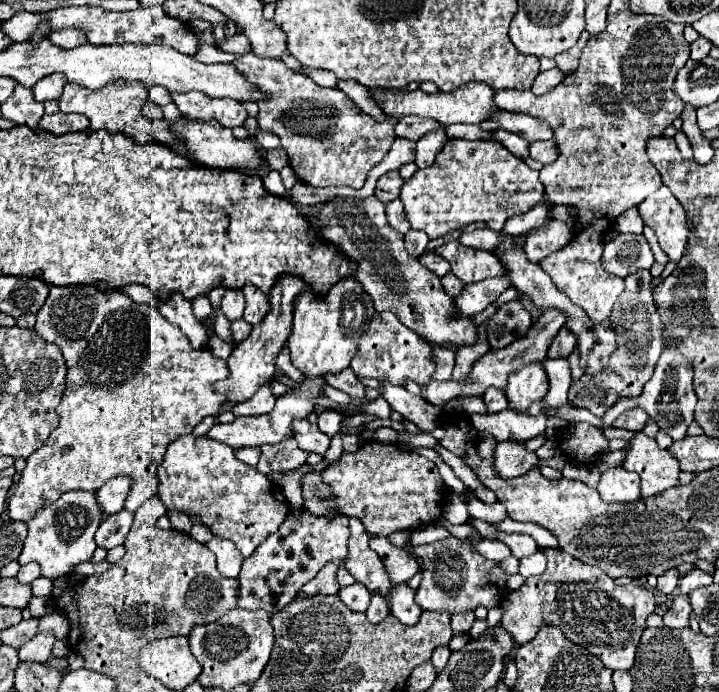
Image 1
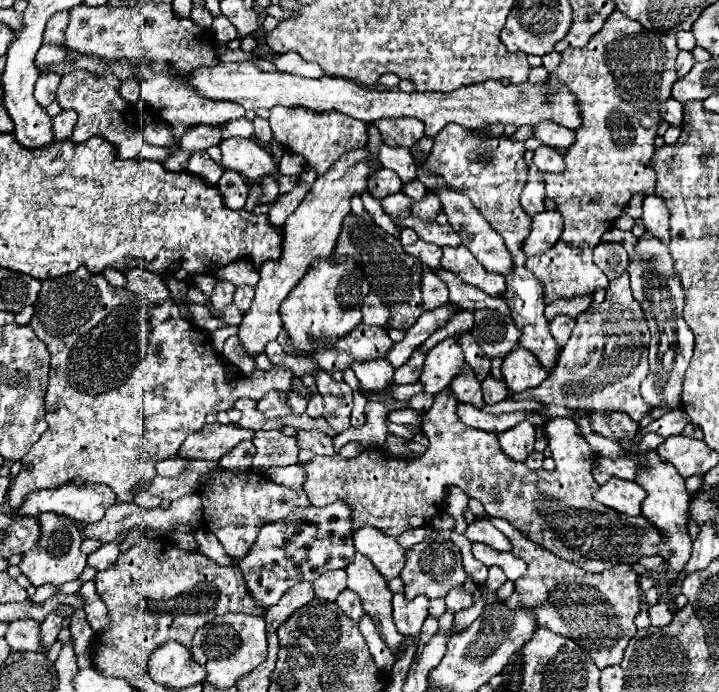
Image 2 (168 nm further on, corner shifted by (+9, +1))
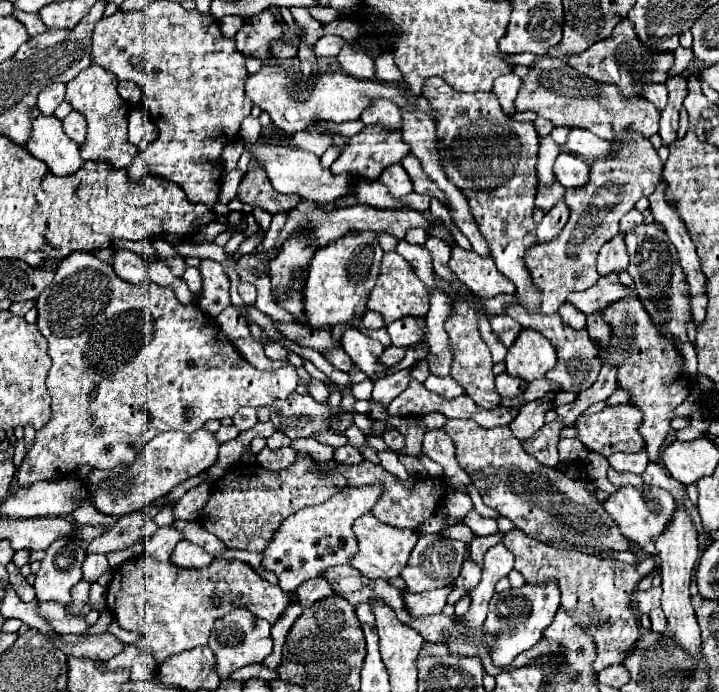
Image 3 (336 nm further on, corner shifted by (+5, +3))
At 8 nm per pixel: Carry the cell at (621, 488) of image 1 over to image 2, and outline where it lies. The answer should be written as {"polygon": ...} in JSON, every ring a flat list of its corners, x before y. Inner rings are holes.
{"polygon":[[611,477,605,485,599,487,599,491,595,493,595,501,627,515,639,515,645,495,647,493,643,491,643,487,639,487,635,481]]}

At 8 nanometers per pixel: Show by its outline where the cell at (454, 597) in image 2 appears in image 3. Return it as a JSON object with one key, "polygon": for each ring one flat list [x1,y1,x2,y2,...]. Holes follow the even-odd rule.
{"polygon":[[469,551,465,555,465,563,463,563,463,569,459,573,459,577,455,579,455,587,465,587,465,589,475,589,475,585,479,583,481,579,481,567,471,559]]}

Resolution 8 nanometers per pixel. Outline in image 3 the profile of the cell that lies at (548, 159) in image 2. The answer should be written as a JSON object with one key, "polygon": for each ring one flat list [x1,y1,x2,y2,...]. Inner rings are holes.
{"polygon":[[559,153,555,161,555,177,565,189,579,189,589,181,589,165,571,153]]}

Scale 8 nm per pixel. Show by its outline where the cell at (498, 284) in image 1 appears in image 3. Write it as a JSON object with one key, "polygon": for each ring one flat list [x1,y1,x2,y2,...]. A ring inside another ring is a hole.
{"polygon":[[387,347,385,351,383,351,383,355,379,357,379,363,383,365,383,367,387,367,387,369,393,369,403,357,405,357,405,351,407,349,403,349,403,347]]}

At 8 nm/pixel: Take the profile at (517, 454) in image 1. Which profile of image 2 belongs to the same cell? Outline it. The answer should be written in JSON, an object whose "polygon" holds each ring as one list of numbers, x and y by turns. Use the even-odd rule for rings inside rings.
{"polygon":[[519,423,511,429,507,429,505,433,501,433,499,443,501,443,501,451,509,459,525,461,533,451,535,427,531,427,531,423]]}

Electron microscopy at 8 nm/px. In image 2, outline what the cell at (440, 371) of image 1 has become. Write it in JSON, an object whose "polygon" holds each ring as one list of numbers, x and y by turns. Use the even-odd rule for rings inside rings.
{"polygon":[[415,349,413,355,409,357,409,361,395,371,395,383,399,383,399,385,401,383,417,383,419,375,423,371,423,361,425,361,425,351]]}

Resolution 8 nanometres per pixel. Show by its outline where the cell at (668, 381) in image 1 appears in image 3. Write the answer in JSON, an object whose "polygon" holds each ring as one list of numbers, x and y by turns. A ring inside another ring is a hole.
{"polygon":[[643,223,625,235,625,245,629,253,629,273,635,279,635,289,645,305,647,313,655,319,657,329,665,325,677,341,689,341,685,333,685,325,691,319,689,297,687,297,687,279,683,277,683,269,679,269,679,259,675,253,675,245,667,241,667,233,655,223]]}

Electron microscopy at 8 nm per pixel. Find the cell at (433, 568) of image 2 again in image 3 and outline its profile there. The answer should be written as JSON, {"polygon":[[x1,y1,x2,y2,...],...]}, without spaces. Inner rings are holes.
{"polygon":[[441,533,421,535,415,549,411,551,407,569,403,569,403,573,401,573,401,577,405,579,407,591,421,593,427,589,439,589,445,585,453,585,453,581,459,575,459,569,463,565,463,555,465,555,465,543,461,543,461,541,453,541]]}

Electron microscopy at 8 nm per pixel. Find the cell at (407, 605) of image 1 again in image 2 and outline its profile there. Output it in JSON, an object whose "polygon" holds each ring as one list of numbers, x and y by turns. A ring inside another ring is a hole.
{"polygon":[[403,593,393,595,393,621,395,627,403,635,413,635,415,639,419,637,421,625,427,617,427,597,415,597,413,601,407,601]]}

